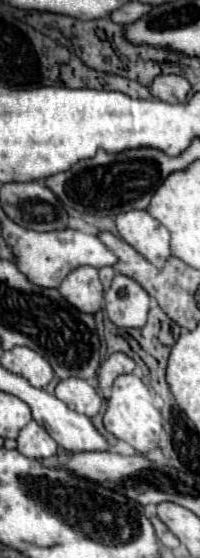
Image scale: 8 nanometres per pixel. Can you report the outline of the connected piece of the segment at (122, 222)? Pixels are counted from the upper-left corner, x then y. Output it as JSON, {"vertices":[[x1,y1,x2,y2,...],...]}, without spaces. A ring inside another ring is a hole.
{"vertices":[[128,211,116,217,120,237,134,245,150,263,164,265,170,257,170,233,148,211]]}

